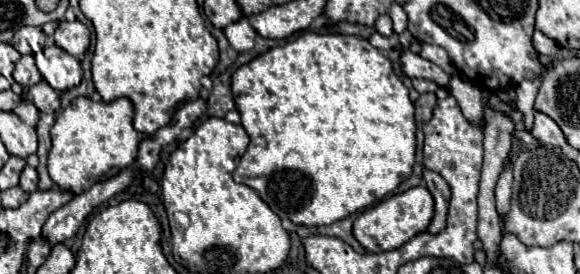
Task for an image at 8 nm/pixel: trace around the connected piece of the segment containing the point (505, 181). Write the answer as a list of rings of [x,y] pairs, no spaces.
[[[507,160],[507,166],[505,166],[505,170],[501,172],[501,176],[499,176],[499,182],[497,182],[497,188],[495,188],[495,198],[497,198],[497,212],[499,212],[499,216],[503,216],[503,214],[509,210],[511,180],[513,180],[513,174],[511,174],[509,160]]]

